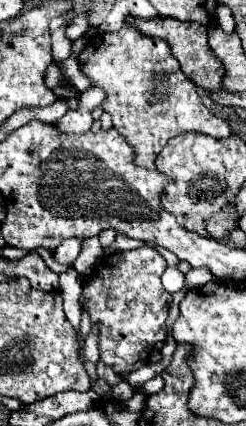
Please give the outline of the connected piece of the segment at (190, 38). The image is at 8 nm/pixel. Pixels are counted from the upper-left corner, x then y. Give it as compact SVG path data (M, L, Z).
M127 16L125 24L137 28L143 36L167 40L169 46L171 46L171 52L179 60L183 72L199 88L205 88L209 92L225 90L223 88L223 66L219 64L219 60L215 60L215 56L211 56L211 48L207 48L207 28L205 26L201 26L201 24L187 24L187 22L183 24L183 22L167 20L167 18L157 20L157 18L139 18L139 16Z

